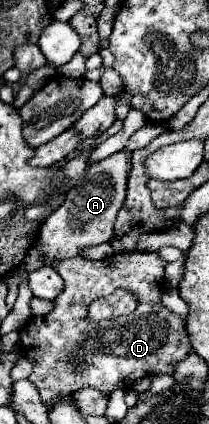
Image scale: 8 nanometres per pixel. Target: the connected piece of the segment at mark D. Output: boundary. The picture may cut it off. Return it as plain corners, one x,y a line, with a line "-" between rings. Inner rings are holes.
121,252
121,254
113,254
111,258
103,258
99,262
75,256
67,260
55,260
51,264
57,270
57,274
65,280
65,290
53,300
55,306
49,314
33,316
19,332
21,346
25,348
23,352
35,366
29,380
39,390
43,404
51,408
57,402
57,398
63,396
65,392
71,394
85,386
93,386
103,394
111,394
115,388
123,388
123,390
131,388
133,382
143,376
159,376
159,374
171,376
175,364
193,352
193,344
185,330
185,322
177,318
177,314
171,314
171,310
163,308
159,300
165,264
167,262
163,262
155,252
-
117,288
131,290
131,294
137,296
139,302
137,310
131,312
129,316
121,316
115,320
105,320
97,324
89,322
85,318
89,302
105,294
113,294

